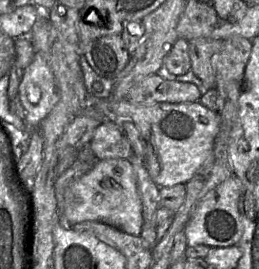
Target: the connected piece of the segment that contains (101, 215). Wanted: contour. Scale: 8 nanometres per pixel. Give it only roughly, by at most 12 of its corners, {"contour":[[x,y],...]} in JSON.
{"contour":[[129,159],[97,160],[66,190],[71,225],[141,235]]}

